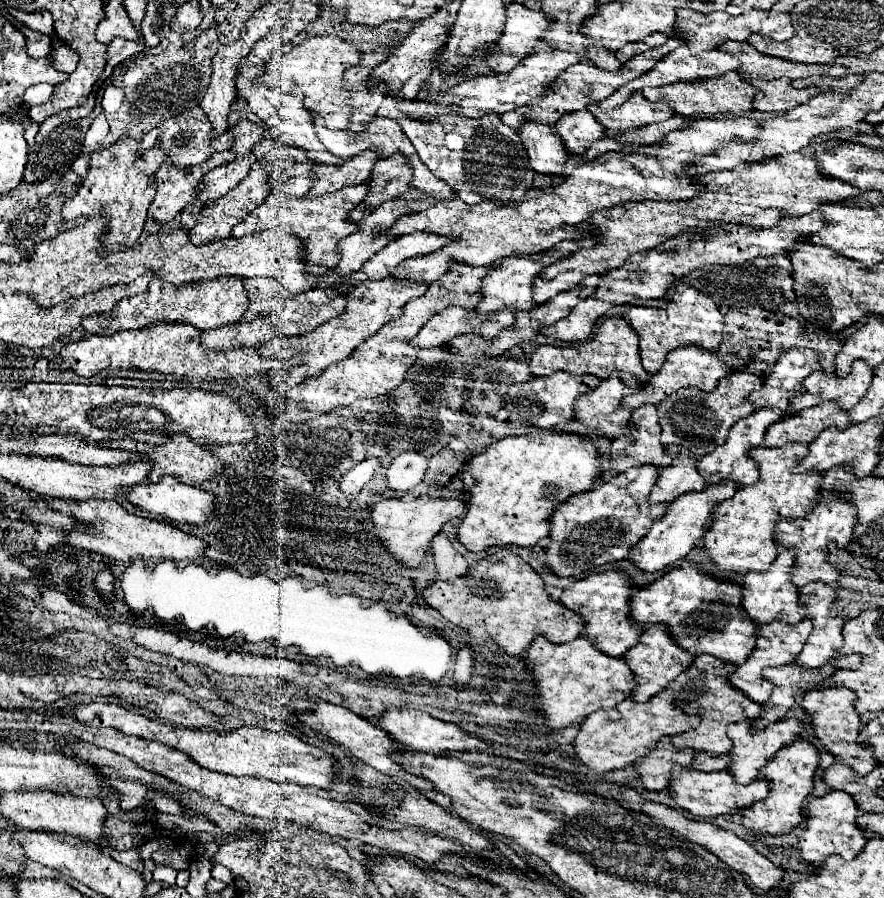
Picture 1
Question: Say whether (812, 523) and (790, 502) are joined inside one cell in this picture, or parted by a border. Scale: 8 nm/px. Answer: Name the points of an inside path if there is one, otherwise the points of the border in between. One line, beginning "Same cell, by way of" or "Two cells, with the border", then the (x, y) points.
Two cells, with the border (781, 548), (775, 542), (773, 536), (775, 526), (781, 520), (804, 518), (815, 508), (821, 496)

